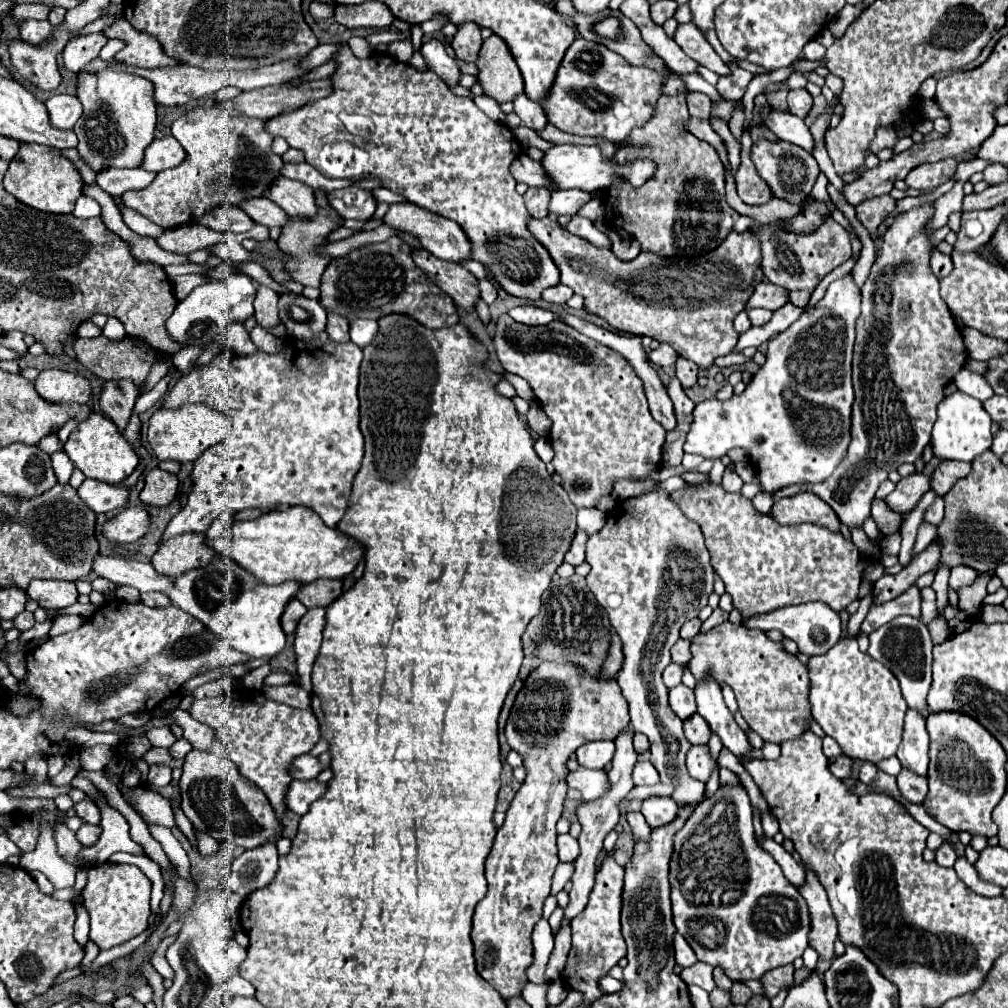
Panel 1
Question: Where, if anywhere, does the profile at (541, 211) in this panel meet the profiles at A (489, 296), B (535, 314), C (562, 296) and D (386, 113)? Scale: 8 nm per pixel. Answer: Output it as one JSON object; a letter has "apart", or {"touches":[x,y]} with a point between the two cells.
{"A":"apart","B":"apart","C":"apart","D":{"touches":[525,205]}}

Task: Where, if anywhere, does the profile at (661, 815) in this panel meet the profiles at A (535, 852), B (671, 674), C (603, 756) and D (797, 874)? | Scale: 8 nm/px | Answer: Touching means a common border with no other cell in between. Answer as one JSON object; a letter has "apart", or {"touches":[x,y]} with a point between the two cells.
{"A":"apart","B":"apart","C":"apart","D":"apart"}

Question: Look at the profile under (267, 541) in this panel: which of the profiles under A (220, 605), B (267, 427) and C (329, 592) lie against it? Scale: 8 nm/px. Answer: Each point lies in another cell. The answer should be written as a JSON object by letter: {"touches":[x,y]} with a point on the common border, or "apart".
{"A":{"touches":[251,573]},"B":{"touches":[314,511]},"C":{"touches":[321,578]}}

